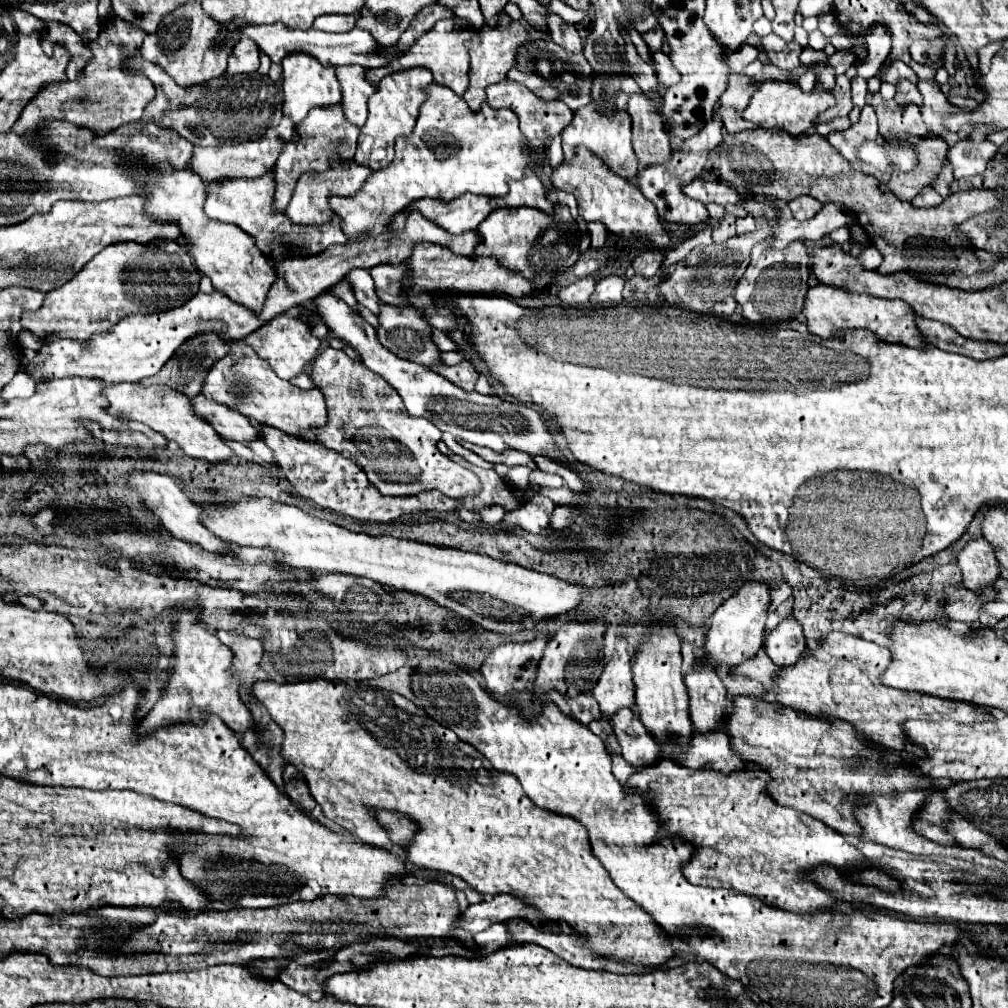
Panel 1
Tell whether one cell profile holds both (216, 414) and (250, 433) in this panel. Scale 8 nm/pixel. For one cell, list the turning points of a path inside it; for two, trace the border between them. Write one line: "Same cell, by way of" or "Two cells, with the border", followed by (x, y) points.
Same cell, by way of (242, 431)

